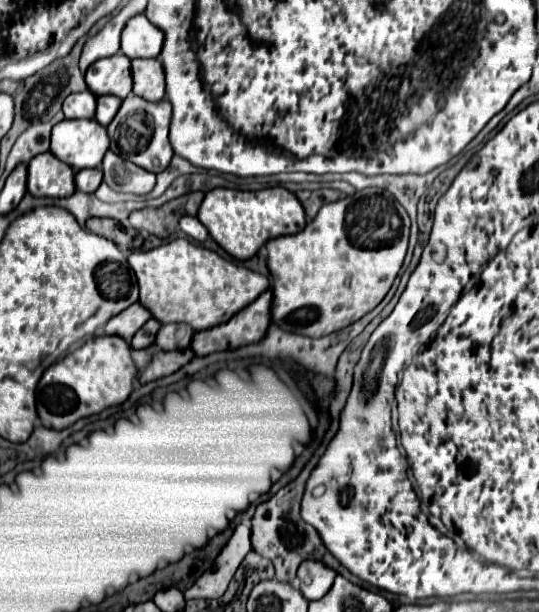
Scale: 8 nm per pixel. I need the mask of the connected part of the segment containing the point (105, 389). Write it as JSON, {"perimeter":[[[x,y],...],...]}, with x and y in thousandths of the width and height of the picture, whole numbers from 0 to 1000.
{"perimeter":[[[202,547],[169,551],[143,574],[124,577],[117,587],[87,600],[65,639],[69,678],[80,698],[121,701],[143,685],[187,675],[206,662],[228,658],[247,639],[243,626],[250,616],[254,603],[243,587],[239,560],[232,560],[224,551]]]}

